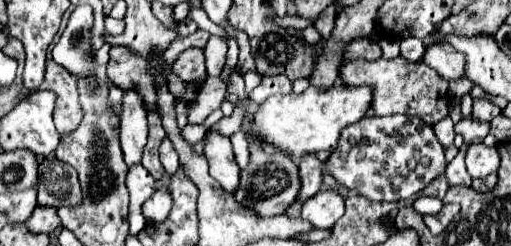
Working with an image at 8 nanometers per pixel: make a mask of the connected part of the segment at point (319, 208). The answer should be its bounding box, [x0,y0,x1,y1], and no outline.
[302,191,344,229]

